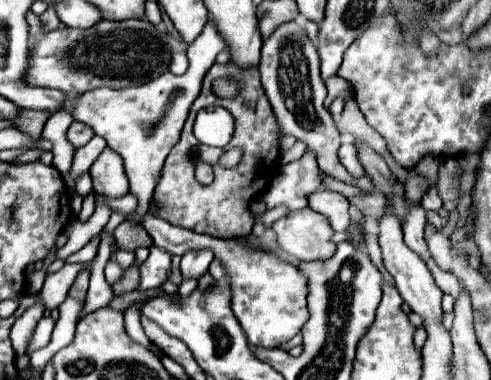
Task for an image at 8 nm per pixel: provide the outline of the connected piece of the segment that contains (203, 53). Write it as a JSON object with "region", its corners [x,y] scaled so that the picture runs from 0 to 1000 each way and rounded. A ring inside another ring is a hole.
{"region":[[[420,61],[415,82],[399,97],[399,108],[383,124],[387,176],[371,203],[346,203],[346,187],[326,197],[322,208],[261,229],[261,234],[196,234],[159,255],[134,255],[134,266],[118,282],[118,292],[138,292],[155,318],[167,318],[191,339],[196,355],[212,361],[220,387],[248,408],[253,445],[265,476],[265,503],[281,524],[281,545],[257,576],[273,592],[285,592],[305,550],[305,524],[314,513],[314,492],[322,487],[330,434],[346,403],[346,392],[367,371],[367,350],[383,292],[395,261],[407,245],[411,208],[420,187],[436,171],[436,155],[448,134],[460,134],[460,113],[440,82],[436,61]]]}

